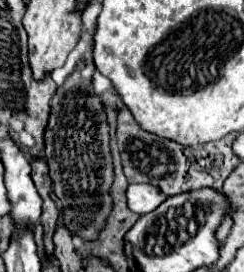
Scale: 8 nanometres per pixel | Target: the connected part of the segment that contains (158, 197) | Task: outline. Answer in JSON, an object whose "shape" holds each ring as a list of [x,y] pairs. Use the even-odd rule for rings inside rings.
{"shape":[[[129,185],[127,187],[127,205],[131,211],[135,211],[137,215],[145,215],[151,213],[153,209],[157,209],[167,197],[153,185]]]}

